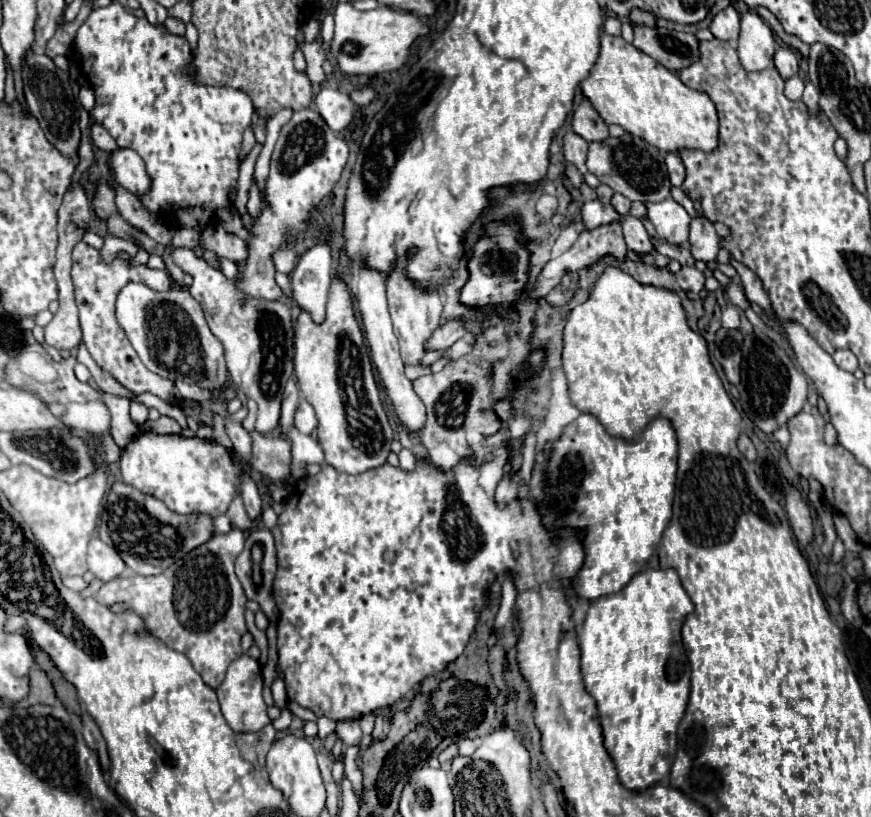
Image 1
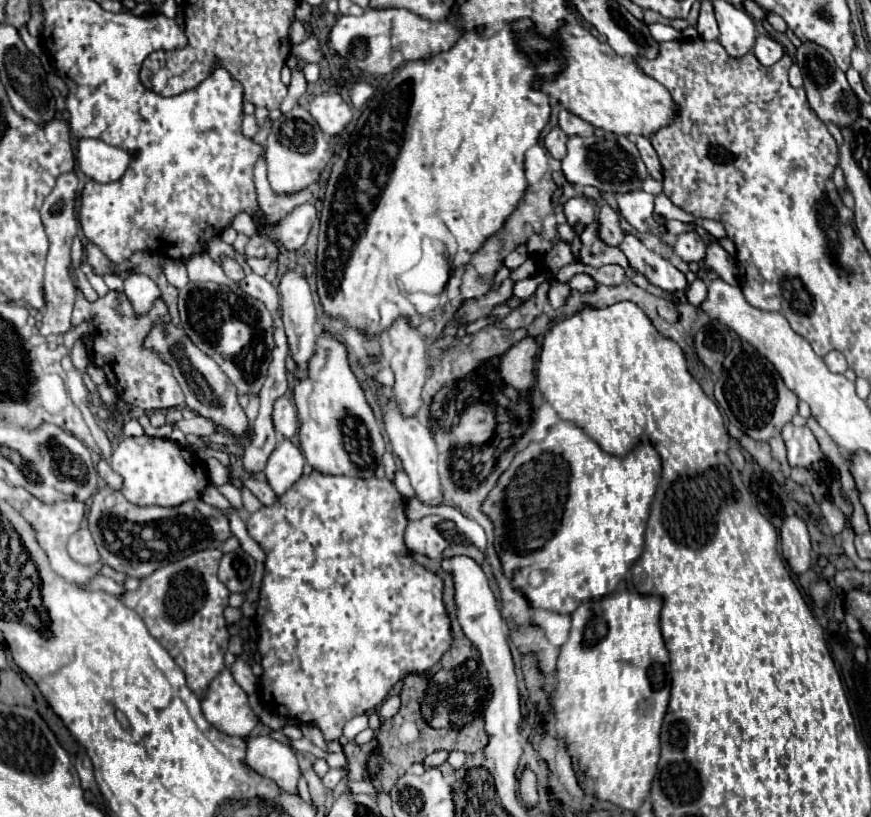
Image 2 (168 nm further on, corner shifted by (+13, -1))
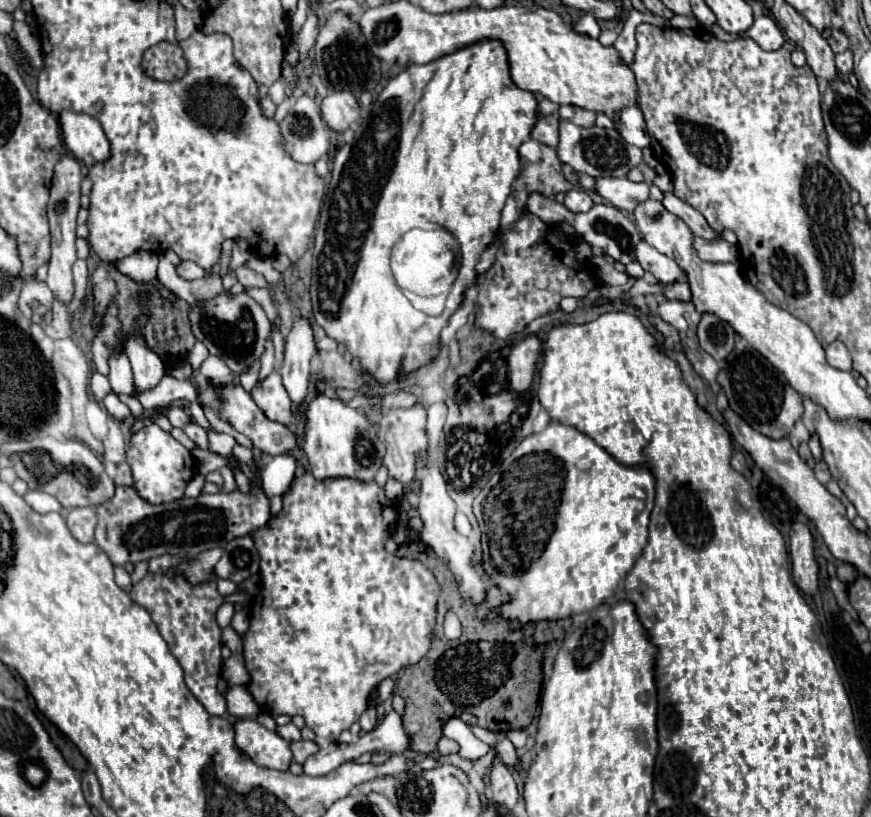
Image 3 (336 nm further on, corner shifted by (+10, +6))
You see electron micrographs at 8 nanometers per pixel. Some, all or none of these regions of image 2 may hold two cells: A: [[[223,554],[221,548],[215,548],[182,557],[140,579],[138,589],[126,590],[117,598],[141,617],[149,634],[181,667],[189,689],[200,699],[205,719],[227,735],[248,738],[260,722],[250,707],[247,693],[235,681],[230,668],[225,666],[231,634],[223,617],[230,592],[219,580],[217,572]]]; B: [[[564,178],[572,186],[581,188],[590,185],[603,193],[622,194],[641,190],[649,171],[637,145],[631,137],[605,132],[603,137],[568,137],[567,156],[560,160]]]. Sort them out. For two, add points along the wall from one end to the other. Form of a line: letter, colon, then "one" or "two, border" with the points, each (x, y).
A: two, border (225, 668), (208, 683), (200, 700)
B: one

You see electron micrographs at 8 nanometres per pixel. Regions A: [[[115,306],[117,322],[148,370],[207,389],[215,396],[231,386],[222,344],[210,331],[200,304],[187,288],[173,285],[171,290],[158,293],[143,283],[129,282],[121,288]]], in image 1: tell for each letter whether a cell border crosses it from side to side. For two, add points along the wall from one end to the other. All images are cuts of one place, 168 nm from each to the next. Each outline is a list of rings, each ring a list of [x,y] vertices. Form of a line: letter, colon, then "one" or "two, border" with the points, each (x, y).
A: one

